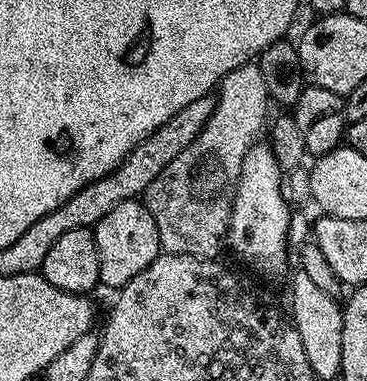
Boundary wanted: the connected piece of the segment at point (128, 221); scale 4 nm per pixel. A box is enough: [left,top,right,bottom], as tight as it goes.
[93,199,162,290]

